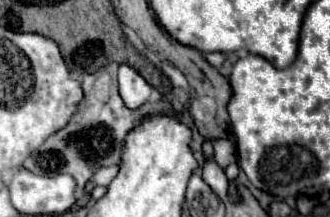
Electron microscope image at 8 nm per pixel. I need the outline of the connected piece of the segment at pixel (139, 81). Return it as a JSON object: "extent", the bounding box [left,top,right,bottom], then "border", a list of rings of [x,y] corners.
{"extent":[119,64,151,108],"border":[[[129,64],[119,66],[119,92],[129,108],[139,108],[151,98],[151,86]]]}

